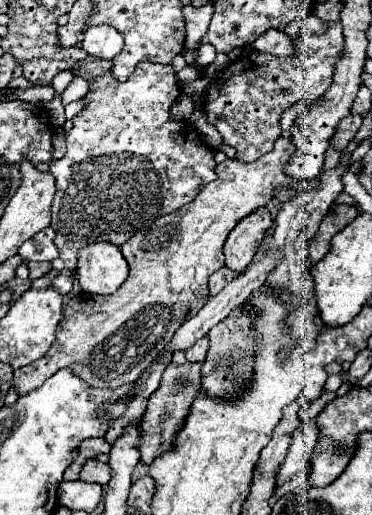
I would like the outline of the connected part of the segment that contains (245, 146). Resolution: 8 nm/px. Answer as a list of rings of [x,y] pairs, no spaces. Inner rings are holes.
[[[331,21],[327,33],[313,35],[311,39],[305,39],[305,43],[297,43],[295,39],[299,55],[273,57],[253,51],[231,63],[217,75],[215,85],[207,91],[207,121],[215,125],[223,135],[223,141],[237,151],[237,159],[245,163],[257,161],[261,155],[269,153],[277,137],[281,137],[279,119],[287,107],[297,101],[313,103],[325,95],[333,83],[333,65],[337,65],[343,45],[341,25]]]

